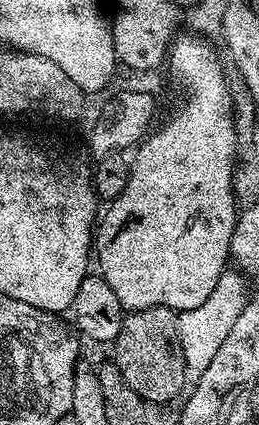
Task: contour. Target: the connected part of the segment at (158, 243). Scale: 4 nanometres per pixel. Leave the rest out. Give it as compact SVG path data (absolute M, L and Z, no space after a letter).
M193 32L188 33L178 33L167 47L167 70L169 66L170 72L177 77L177 82L181 85L181 103L170 112L169 119L157 131L154 129L140 139L139 145L131 154L127 188L123 188L121 195L112 199L106 205L109 206L106 210L104 207L103 213L99 218L99 225L95 230L96 269L101 277L107 280L107 284L111 284L111 292L115 292L115 296L119 296L119 304L126 311L155 308L156 306L166 306L178 312L197 308L214 291L220 274L227 269L227 263L230 261L229 249L231 248L232 230L236 226L239 213L239 203L233 193L234 169L239 162L236 148L236 124L233 122L234 91L231 89L231 85L229 86L228 80L225 79L225 74L221 70L216 52L204 42L203 39L205 38Z

